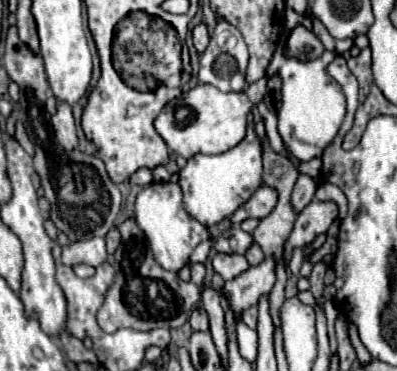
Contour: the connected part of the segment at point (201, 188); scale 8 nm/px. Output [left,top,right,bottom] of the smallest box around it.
[179,126,261,228]

